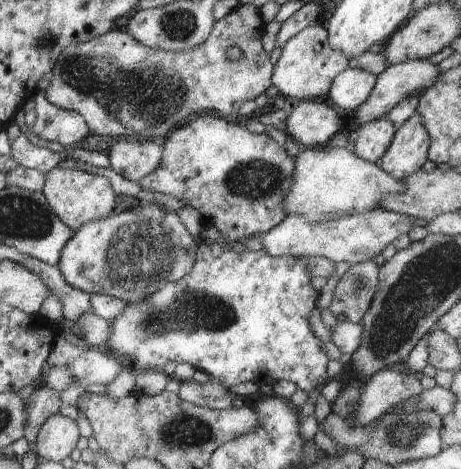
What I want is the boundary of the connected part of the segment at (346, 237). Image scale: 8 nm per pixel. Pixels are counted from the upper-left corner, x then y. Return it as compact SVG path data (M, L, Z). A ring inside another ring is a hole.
M381 207L361 214L343 215L339 219L320 224L310 224L305 221L305 218L299 216L287 216L272 230L260 234L260 238L263 242L263 251L272 256L296 258L311 256L327 258L335 263L347 261L347 263L356 264L373 260L377 255L381 255L389 243L393 243L397 237L411 231L416 219Z

